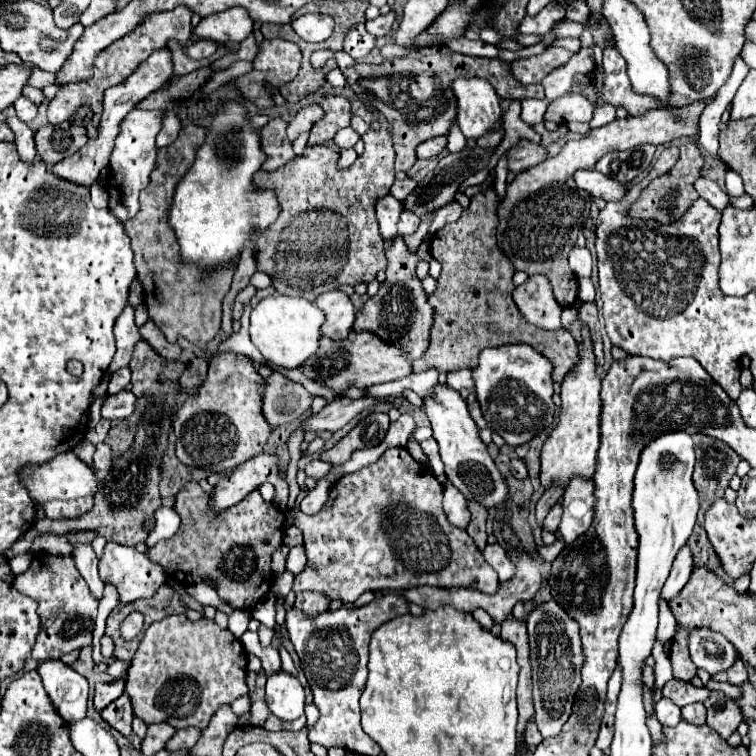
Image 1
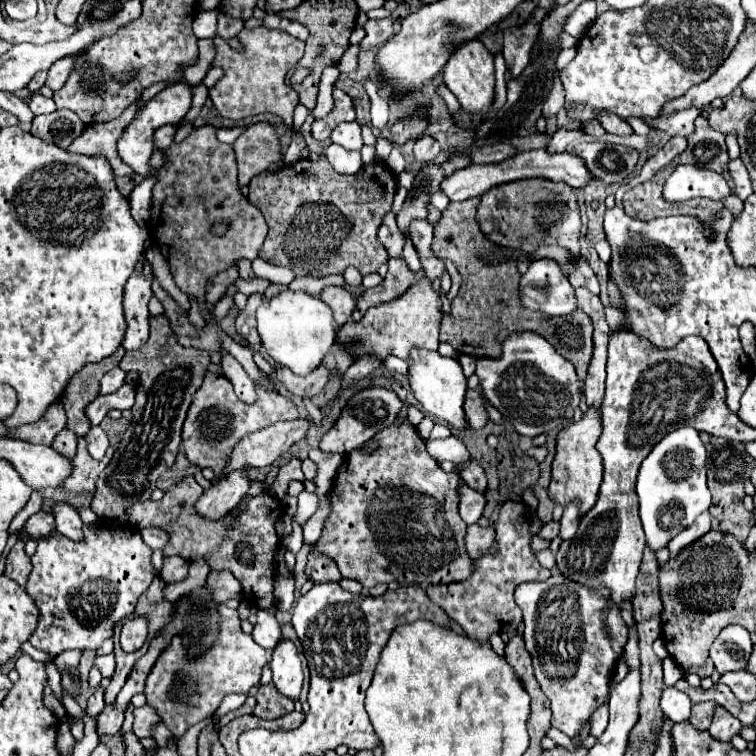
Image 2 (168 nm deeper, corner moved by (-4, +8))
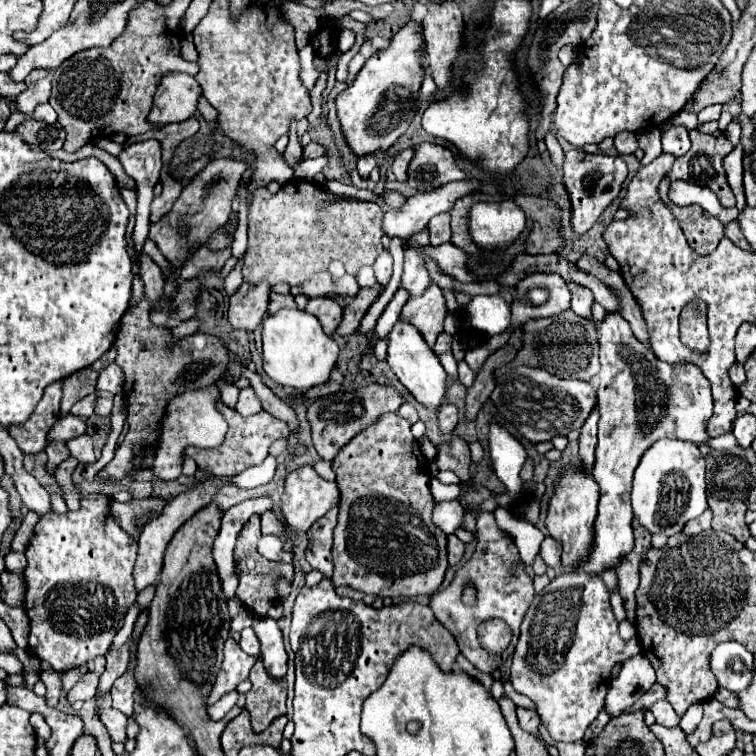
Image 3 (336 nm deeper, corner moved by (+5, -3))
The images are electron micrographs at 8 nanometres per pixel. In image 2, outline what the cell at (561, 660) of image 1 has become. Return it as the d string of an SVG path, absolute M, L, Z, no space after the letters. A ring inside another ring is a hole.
M554 571L552 577L546 581L528 581L516 589L516 603L524 613L524 625L526 625L524 639L526 639L526 649L532 655L534 675L544 695L552 703L552 727L560 729L568 737L574 737L580 731L582 721L586 721L606 701L614 665L620 659L628 639L628 629L616 607L612 607L608 613L608 627L602 627L600 615L608 603L608 597L610 597L608 589L598 589L598 591L586 589L582 585L568 581L558 571Z

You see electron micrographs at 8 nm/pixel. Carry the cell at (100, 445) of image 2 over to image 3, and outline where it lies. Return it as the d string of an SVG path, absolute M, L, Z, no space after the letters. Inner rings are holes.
M81 434L79 438L73 438L67 442L69 454L73 458L77 458L81 464L93 464L95 462L95 454L93 454L93 440L87 434Z

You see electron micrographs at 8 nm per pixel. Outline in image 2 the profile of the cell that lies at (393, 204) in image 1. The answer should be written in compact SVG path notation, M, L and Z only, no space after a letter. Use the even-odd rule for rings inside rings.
M388 211L382 219L380 231L378 231L380 243L388 249L390 257L398 257L402 255L402 247L404 247L404 231L398 227L396 223L396 213Z

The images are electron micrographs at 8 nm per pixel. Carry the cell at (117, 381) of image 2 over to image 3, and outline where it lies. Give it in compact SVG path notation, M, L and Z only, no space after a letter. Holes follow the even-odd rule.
M89 394L83 400L79 400L77 404L73 404L69 414L79 416L79 418L89 418L93 414L93 406L95 406L95 394Z

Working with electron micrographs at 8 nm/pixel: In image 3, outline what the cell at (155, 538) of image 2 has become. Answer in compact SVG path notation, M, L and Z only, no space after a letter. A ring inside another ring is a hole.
M215 478L215 480L207 480L207 482L201 482L199 486L195 486L193 490L189 492L183 492L179 496L175 496L171 502L167 502L167 506L163 508L161 516L157 516L155 520L151 520L145 530L141 532L141 538L139 538L139 554L137 554L137 562L135 562L135 570L133 570L133 576L135 576L135 590L141 592L145 590L147 586L155 584L159 580L159 574L161 574L161 566L163 566L163 552L169 544L169 540L173 538L173 534L195 514L199 512L201 508L205 508L211 498L215 496L215 492L227 484L227 478Z

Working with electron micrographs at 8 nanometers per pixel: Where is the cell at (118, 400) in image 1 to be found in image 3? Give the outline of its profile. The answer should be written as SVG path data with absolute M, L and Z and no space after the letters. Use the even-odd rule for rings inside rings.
M61 416L47 434L47 442L67 442L85 432L85 420L77 416Z

